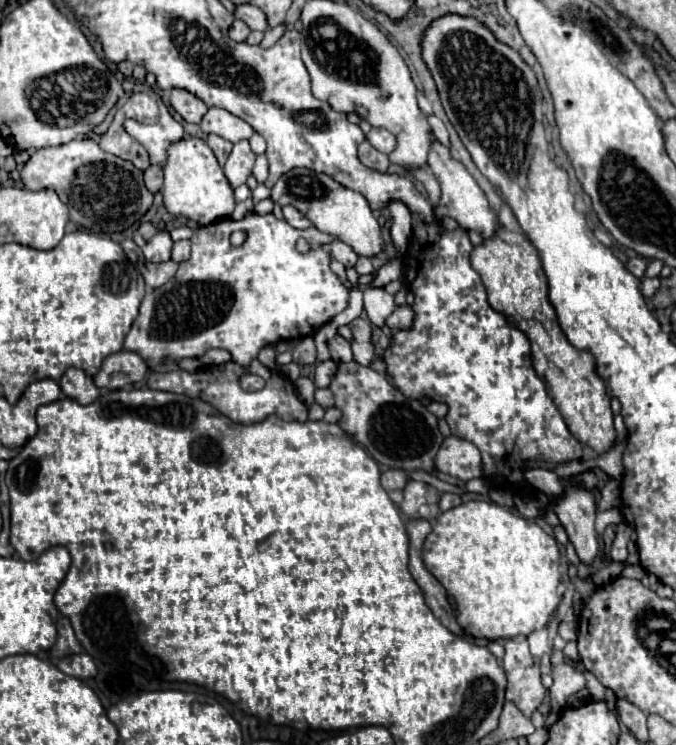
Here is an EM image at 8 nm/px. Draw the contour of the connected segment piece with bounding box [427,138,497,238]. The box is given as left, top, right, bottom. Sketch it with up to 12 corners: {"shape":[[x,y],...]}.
{"shape":[[433,138],[427,164],[441,182],[435,218],[489,238],[495,212],[473,176]]}

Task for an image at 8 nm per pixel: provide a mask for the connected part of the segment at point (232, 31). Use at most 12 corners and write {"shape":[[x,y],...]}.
{"shape":[[235,20],[229,28],[229,38],[245,42],[251,34],[249,26]]}

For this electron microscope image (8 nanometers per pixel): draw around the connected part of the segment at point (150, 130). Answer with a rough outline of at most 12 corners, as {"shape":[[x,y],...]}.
{"shape":[[159,96],[157,124],[125,122],[125,130],[149,152],[151,164],[165,162],[169,144],[183,138],[183,126]]}

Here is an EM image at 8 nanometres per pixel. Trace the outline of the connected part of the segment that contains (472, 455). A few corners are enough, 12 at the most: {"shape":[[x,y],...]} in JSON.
{"shape":[[445,438],[439,472],[465,482],[483,478],[481,452],[469,440]]}

